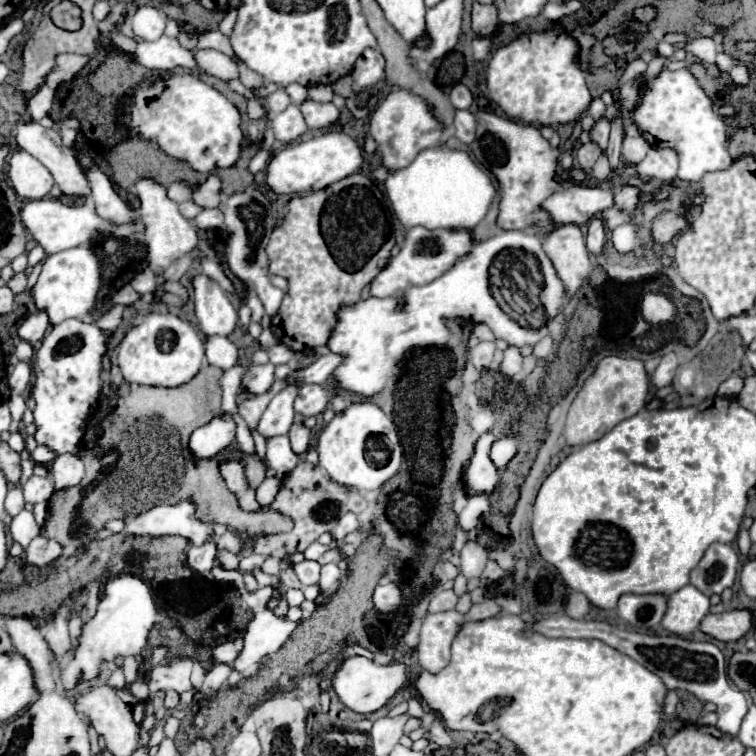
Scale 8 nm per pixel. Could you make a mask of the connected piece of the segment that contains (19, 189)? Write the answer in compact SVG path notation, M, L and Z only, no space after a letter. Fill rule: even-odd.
M18 150L12 154L8 166L10 166L8 170L10 182L20 198L38 200L50 194L54 178L48 172L48 168L42 162L38 162L34 156L30 156L24 150Z

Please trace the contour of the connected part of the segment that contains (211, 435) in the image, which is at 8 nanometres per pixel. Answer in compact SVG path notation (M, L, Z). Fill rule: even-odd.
M230 414L214 418L210 424L194 430L190 438L190 450L196 458L212 458L234 442L234 422Z

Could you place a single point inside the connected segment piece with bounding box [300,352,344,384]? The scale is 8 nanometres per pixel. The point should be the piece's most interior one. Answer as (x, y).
(321, 371)

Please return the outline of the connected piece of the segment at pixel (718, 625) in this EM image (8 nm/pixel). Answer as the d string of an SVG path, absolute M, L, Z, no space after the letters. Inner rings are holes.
M748 610L708 614L700 624L702 632L706 632L708 636L718 638L722 642L740 640L750 628L752 628L752 616Z

